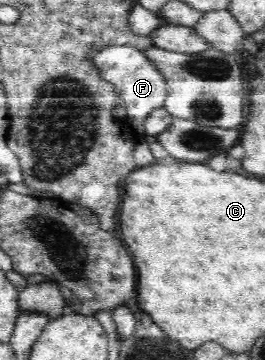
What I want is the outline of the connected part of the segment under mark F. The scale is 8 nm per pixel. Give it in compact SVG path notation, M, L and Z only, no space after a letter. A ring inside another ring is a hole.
M117 44L94 49L94 53L90 55L90 63L93 69L98 71L99 77L102 77L103 81L113 86L118 92L122 105L127 111L128 124L133 127L135 135L141 137L147 115L150 115L154 109L164 108L167 97L167 87L164 87L166 84L162 74L158 73L158 66L151 65L152 62L148 62L134 48Z

